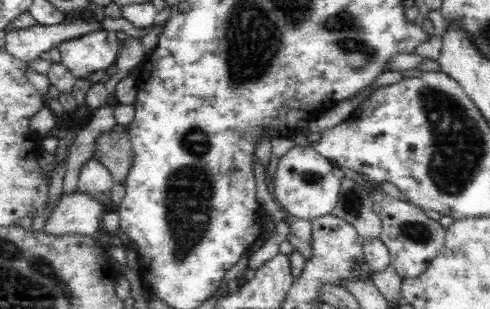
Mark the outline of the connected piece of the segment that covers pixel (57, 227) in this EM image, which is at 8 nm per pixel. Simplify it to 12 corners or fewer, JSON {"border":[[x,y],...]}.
{"border":[[86,193],[63,196],[42,231],[89,236],[104,206]]}

